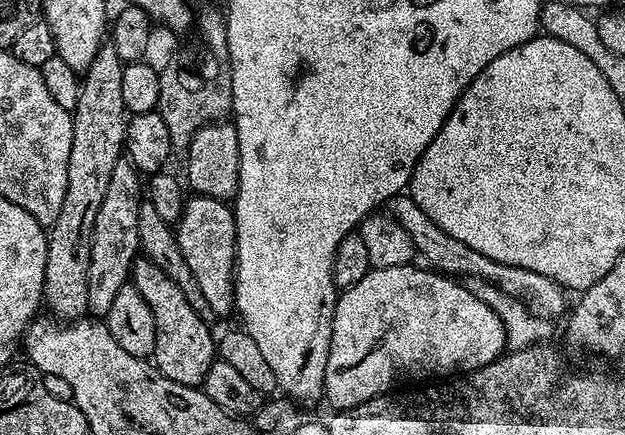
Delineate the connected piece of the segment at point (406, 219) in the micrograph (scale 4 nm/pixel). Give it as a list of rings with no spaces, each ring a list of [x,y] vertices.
[[[407,192],[390,198],[386,209],[399,226],[406,230],[406,235],[410,235],[417,254],[425,257],[431,268],[457,279],[475,279],[493,285],[494,288],[501,289],[507,297],[524,302],[539,317],[557,319],[556,317],[565,316],[566,293],[558,283],[554,283],[554,279],[546,279],[546,275],[538,275],[538,271],[526,271],[522,267],[498,263],[487,255],[474,251],[474,247],[466,247],[466,243],[454,239],[454,235],[446,235],[446,231],[442,231],[442,227],[438,227],[438,223],[434,223],[434,219],[430,219],[430,215],[426,215],[426,211],[422,211],[422,207],[418,207],[418,203],[414,203],[414,199]]]

